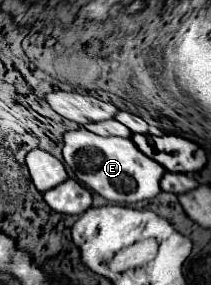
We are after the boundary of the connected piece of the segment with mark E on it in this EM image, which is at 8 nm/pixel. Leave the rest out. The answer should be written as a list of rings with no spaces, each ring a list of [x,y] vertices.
[[[84,128],[68,130],[64,134],[62,162],[70,178],[110,202],[140,202],[156,196],[160,192],[158,180],[162,178],[162,172],[166,172],[158,162],[144,156],[130,138],[94,136]]]

